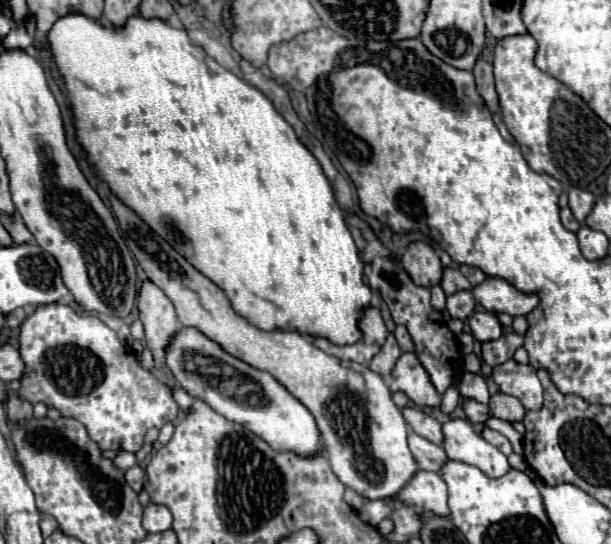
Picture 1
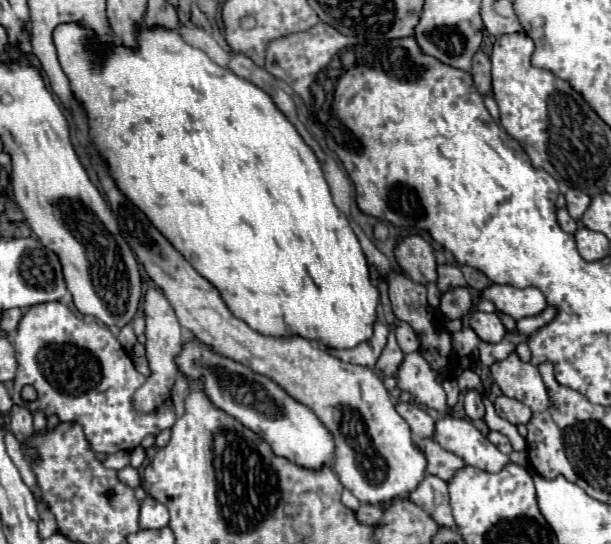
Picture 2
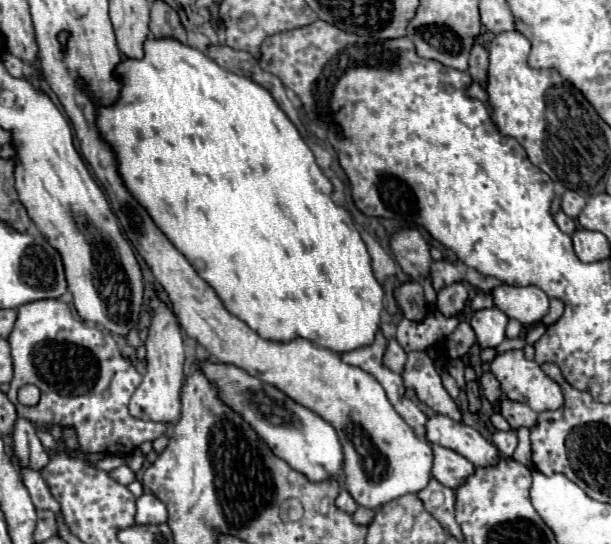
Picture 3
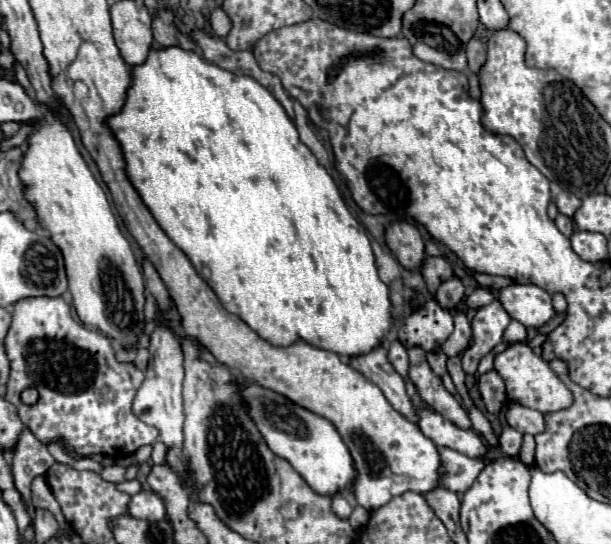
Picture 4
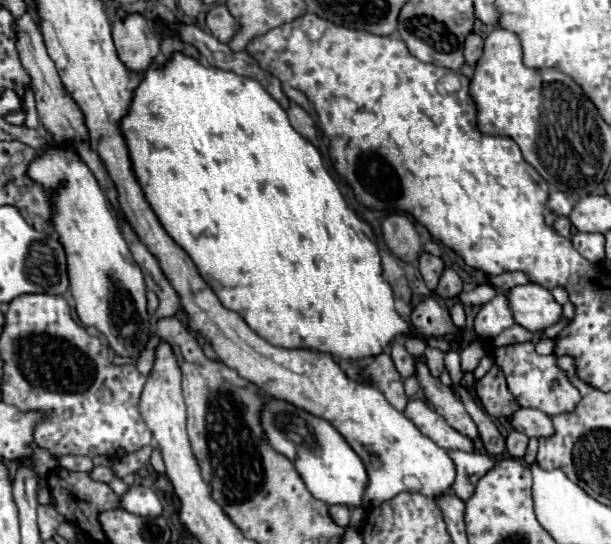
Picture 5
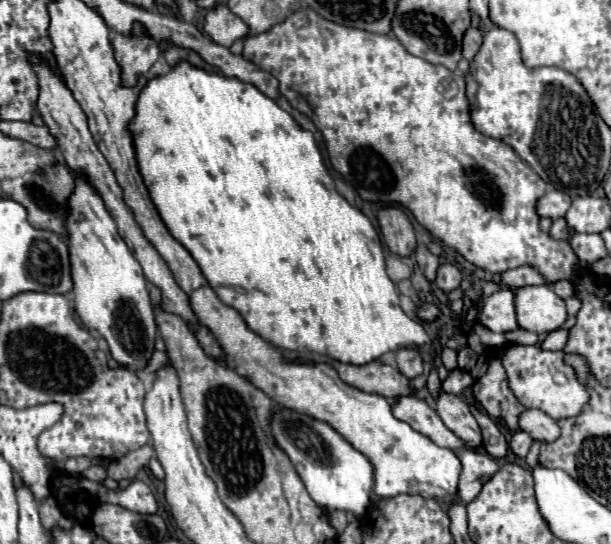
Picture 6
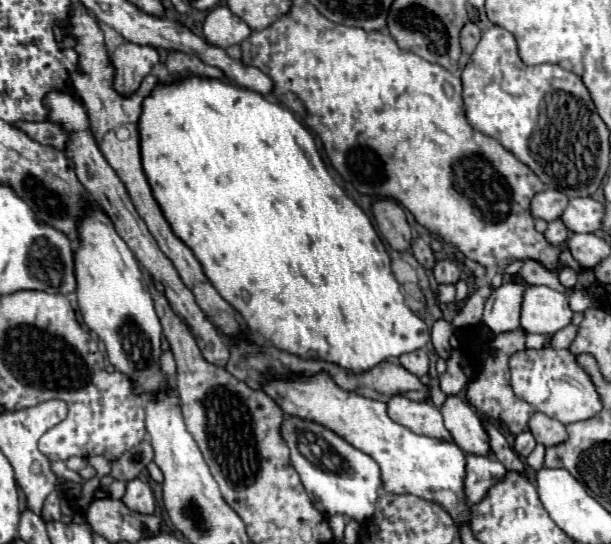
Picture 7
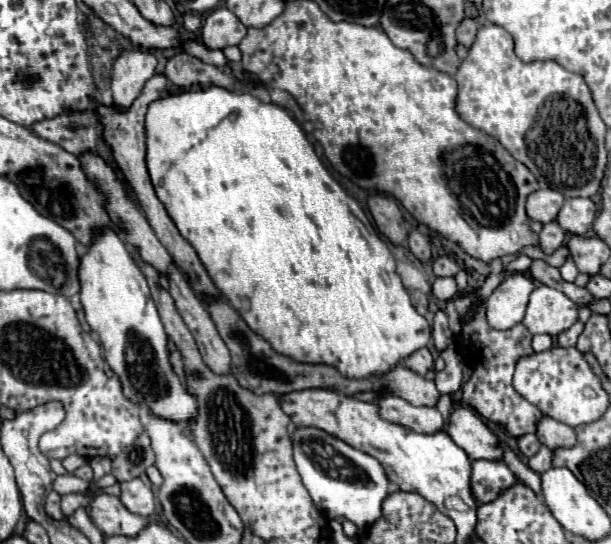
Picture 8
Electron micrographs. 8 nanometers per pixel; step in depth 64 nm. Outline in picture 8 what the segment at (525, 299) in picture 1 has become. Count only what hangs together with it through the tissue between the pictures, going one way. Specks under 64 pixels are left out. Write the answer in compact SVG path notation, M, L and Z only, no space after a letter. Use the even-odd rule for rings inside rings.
M538 284L526 306L522 324L532 334L558 336L578 320L578 306L560 290Z

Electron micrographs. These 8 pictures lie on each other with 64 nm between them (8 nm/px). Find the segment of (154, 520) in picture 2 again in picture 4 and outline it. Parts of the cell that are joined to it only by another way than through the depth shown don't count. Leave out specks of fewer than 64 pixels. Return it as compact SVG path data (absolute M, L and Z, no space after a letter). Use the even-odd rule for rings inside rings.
M142 490L136 496L132 496L130 502L130 516L140 518L140 520L164 520L166 518L166 508L158 494L152 490Z

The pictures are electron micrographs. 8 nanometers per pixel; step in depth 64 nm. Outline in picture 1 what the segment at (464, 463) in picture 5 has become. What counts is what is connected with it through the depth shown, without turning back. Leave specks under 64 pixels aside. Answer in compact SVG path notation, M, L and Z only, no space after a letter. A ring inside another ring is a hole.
M414 432L408 434L408 448L410 448L410 452L412 452L420 470L438 472L448 458L446 452L440 446L432 444L430 440L424 440L422 436L416 436Z

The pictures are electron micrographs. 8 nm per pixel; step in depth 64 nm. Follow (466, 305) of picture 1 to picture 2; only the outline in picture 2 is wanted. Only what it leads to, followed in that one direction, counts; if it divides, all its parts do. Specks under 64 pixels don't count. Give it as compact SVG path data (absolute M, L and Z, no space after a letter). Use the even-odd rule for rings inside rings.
M454 288L446 294L442 294L440 312L446 320L456 320L468 314L472 308L472 294L468 288Z

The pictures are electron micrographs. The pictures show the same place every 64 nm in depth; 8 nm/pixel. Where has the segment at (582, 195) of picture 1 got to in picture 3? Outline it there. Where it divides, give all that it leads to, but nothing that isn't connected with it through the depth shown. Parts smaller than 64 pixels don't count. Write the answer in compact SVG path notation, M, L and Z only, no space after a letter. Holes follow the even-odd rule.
M568 190L568 192L564 192L564 196L562 196L562 210L564 210L570 218L578 218L578 214L584 210L584 204L586 204L584 196L580 196L580 194L574 192L574 190Z

